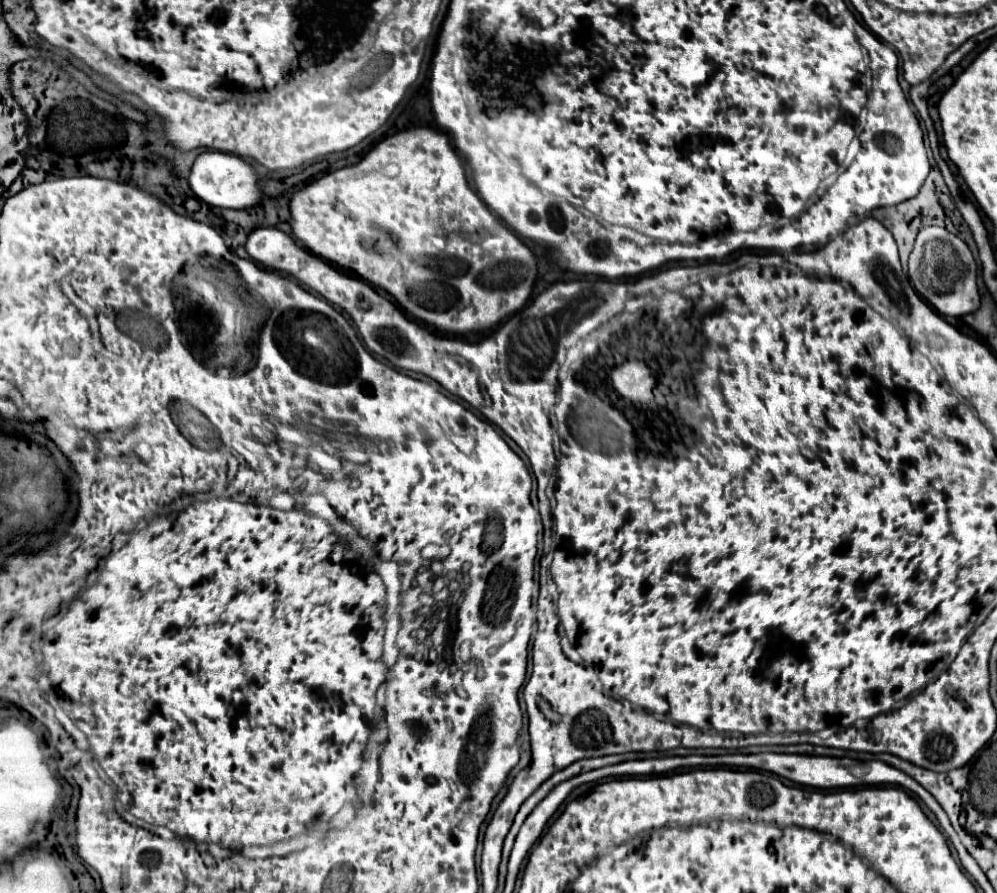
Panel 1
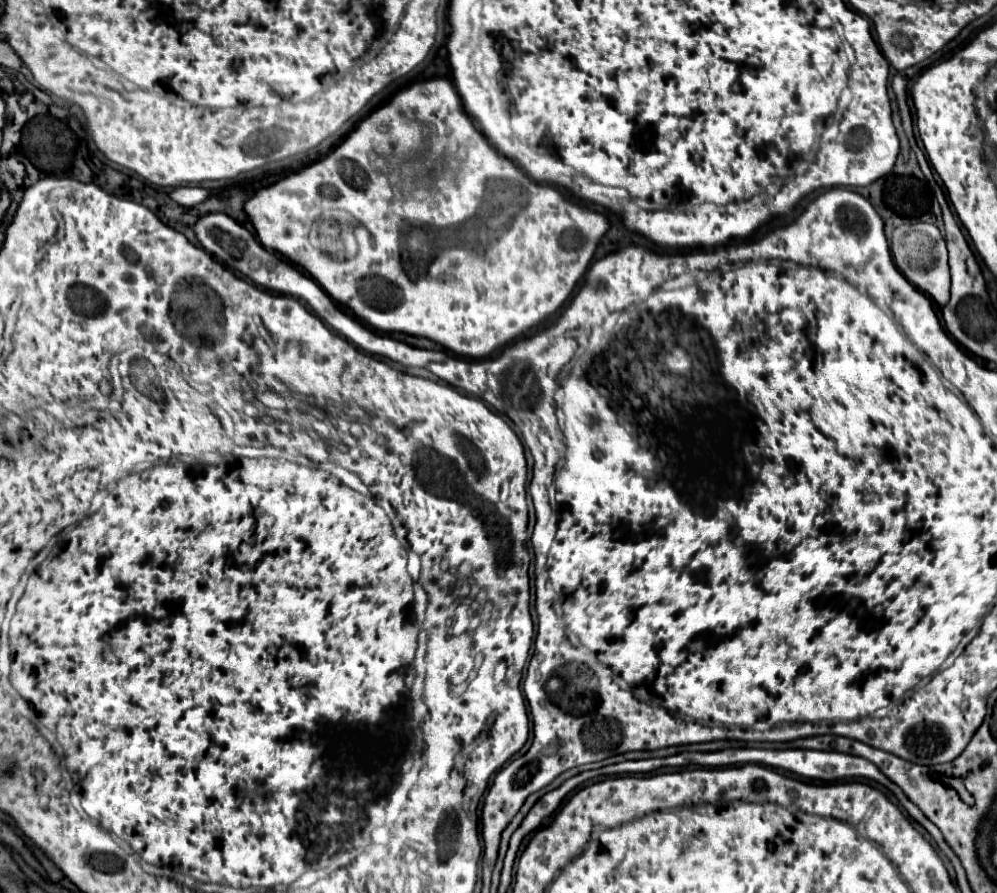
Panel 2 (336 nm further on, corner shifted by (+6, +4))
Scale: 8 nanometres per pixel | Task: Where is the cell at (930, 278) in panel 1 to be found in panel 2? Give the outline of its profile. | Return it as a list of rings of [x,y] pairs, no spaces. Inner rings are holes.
[[[915,223],[915,225],[901,225],[893,231],[891,239],[891,251],[897,269],[905,275],[909,283],[913,283],[923,293],[929,293],[939,305],[949,303],[949,287],[951,287],[951,275],[949,275],[949,257],[947,247],[941,231],[933,223]]]

